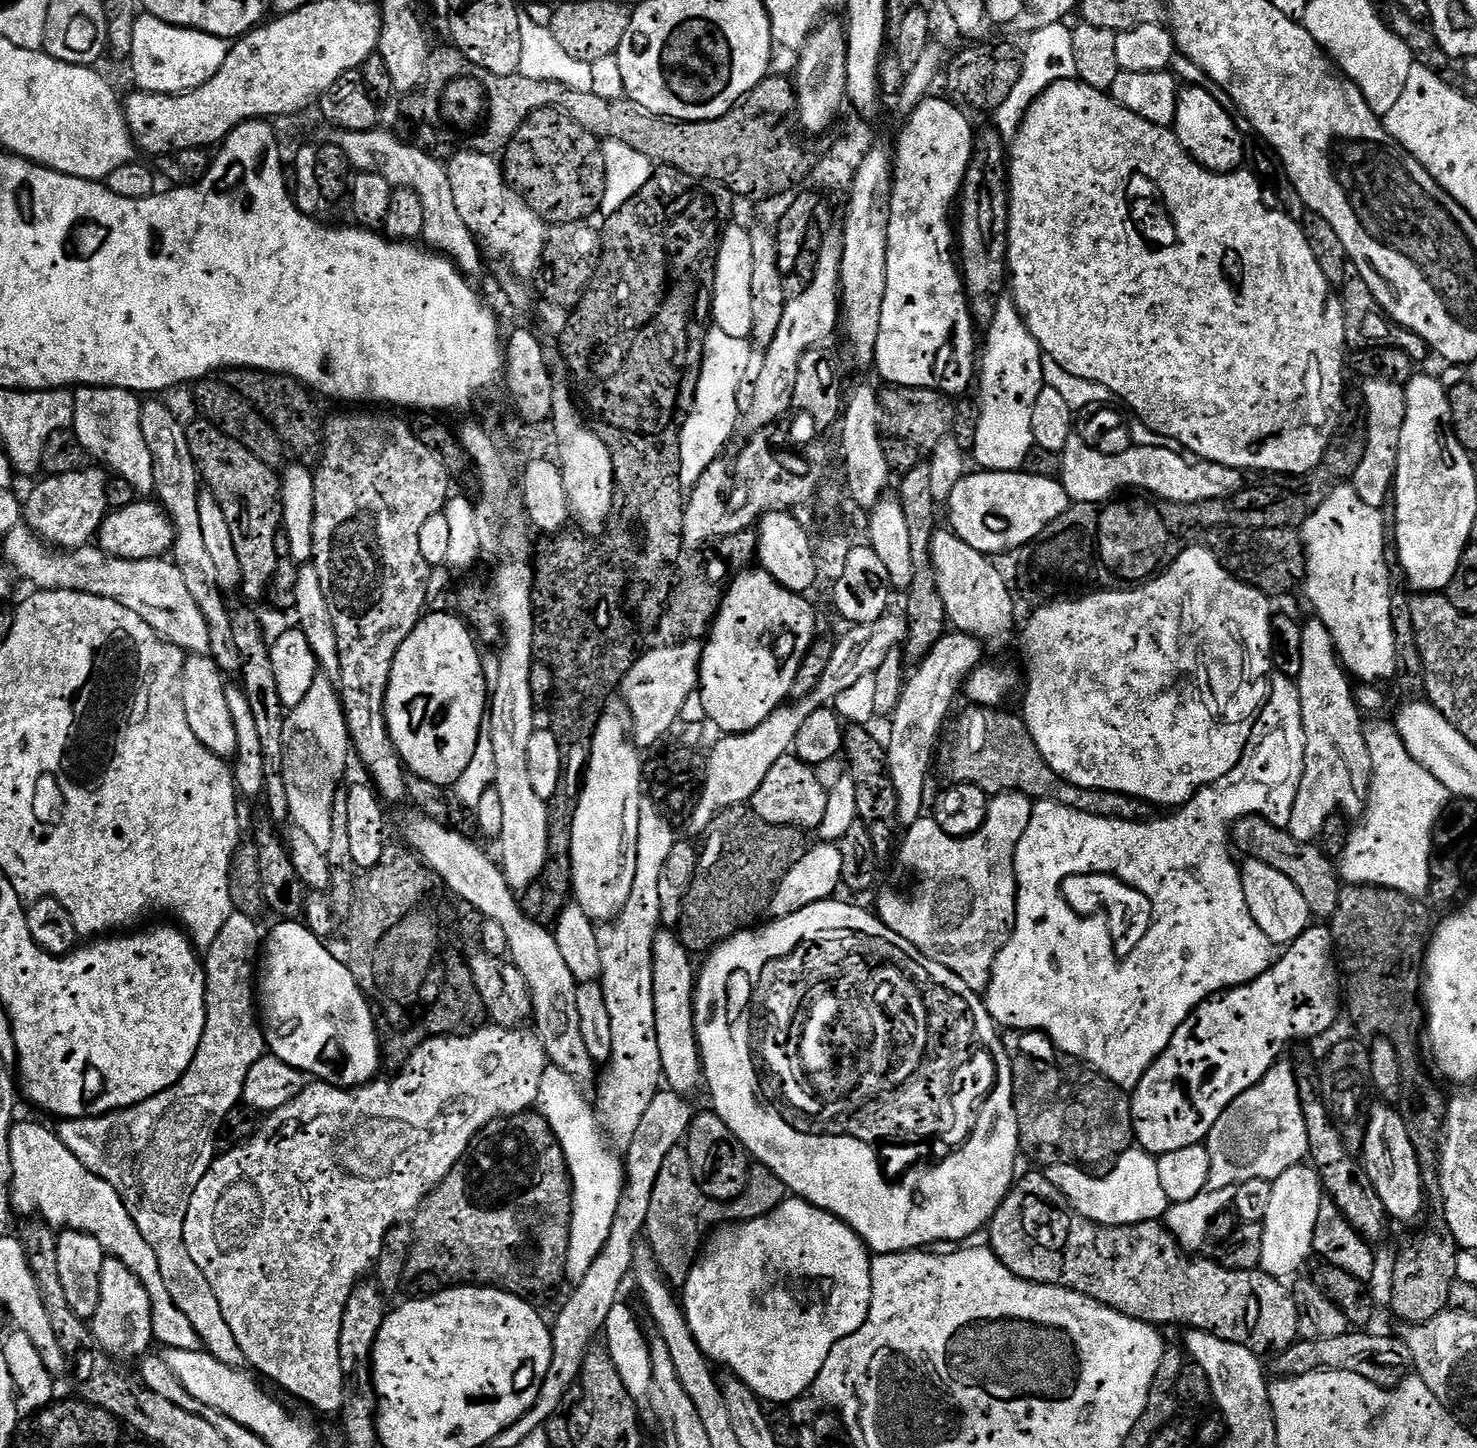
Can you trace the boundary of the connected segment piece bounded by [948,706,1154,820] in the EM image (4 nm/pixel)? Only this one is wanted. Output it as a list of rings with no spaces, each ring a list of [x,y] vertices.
[[[968,706],[968,709],[960,716],[956,724],[956,741],[952,744],[952,761],[948,768],[952,771],[951,779],[961,784],[973,784],[982,791],[987,792],[989,797],[1000,796],[1003,792],[1021,792],[1026,794],[1032,801],[1053,800],[1067,808],[1078,810],[1082,814],[1094,814],[1098,818],[1114,818],[1115,820],[1146,820],[1153,815],[1153,805],[1145,800],[1139,800],[1133,796],[1127,796],[1121,792],[1110,790],[1098,790],[1097,788],[1079,788],[1064,780],[1042,758],[1038,746],[1034,746],[1034,738],[1030,738],[1030,730],[1024,725],[1023,715],[1012,712],[1003,712],[1003,707],[979,707]]]

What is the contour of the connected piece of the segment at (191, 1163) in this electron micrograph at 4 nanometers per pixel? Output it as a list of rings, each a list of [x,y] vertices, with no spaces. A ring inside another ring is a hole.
[[[233,911],[232,916],[226,918],[226,926],[222,926],[218,938],[214,938],[206,950],[202,960],[206,978],[206,1026],[202,1030],[202,1042],[194,1054],[194,1062],[190,1062],[184,1077],[173,1088],[167,1088],[132,1108],[120,1108],[116,1112],[107,1112],[105,1116],[60,1120],[58,1124],[58,1135],[66,1150],[70,1150],[70,1154],[74,1154],[86,1170],[110,1182],[110,1186],[118,1190],[130,1218],[134,1218],[138,1230],[142,1230],[142,1238],[146,1238],[146,1242],[150,1242],[150,1250],[158,1254],[162,1282],[166,1282],[166,1290],[170,1290],[170,1298],[174,1298],[178,1310],[182,1310],[182,1314],[190,1318],[194,1330],[198,1330],[203,1351],[218,1358],[218,1362],[226,1362],[226,1366],[231,1368],[244,1368],[246,1361],[238,1346],[238,1338],[234,1338],[226,1318],[222,1318],[222,1306],[218,1306],[218,1298],[214,1298],[214,1290],[210,1290],[206,1274],[198,1270],[194,1258],[190,1258],[190,1250],[186,1250],[184,1223],[194,1190],[198,1190],[198,1182],[206,1178],[212,1161],[218,1155],[216,1135],[221,1135],[230,1110],[244,1099],[246,1074],[250,1074],[250,1066],[266,1054],[266,1033],[258,1019],[256,983],[258,961],[262,956],[262,932],[260,936],[256,923],[257,917]]]

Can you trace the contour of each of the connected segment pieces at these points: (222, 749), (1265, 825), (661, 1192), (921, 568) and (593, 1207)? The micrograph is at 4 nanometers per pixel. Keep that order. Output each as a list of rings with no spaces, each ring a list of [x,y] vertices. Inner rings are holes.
[[[195,653],[189,655],[183,666],[182,674],[182,704],[186,713],[186,722],[194,736],[211,753],[223,760],[235,757],[237,750],[237,735],[234,729],[230,708],[226,703],[224,673],[217,666],[211,655]]]
[[[1244,816],[1236,821],[1232,825],[1230,840],[1237,853],[1245,852],[1245,857],[1266,862],[1266,866],[1274,866],[1274,870],[1286,874],[1286,878],[1298,886],[1302,898],[1306,898],[1306,906],[1310,906],[1317,921],[1331,921],[1332,915],[1338,910],[1342,881],[1333,857],[1331,860],[1319,848],[1319,843],[1298,842],[1298,838],[1294,838],[1285,829],[1273,828],[1264,816]]]
[[[684,1146],[670,1150],[670,1154],[663,1159],[662,1170],[658,1173],[658,1180],[654,1185],[653,1197],[650,1201],[649,1216],[646,1218],[646,1243],[652,1249],[654,1258],[658,1262],[660,1271],[664,1273],[669,1285],[673,1289],[683,1289],[690,1270],[696,1265],[696,1261],[706,1243],[706,1237],[713,1230],[733,1222],[741,1220],[753,1220],[770,1214],[786,1198],[786,1189],[777,1176],[770,1169],[756,1166],[748,1173],[748,1185],[746,1190],[736,1200],[712,1200],[698,1186],[694,1178],[694,1170],[690,1166],[688,1149]]]
[[[926,462],[914,466],[914,470],[899,477],[900,493],[898,499],[902,514],[906,514],[906,527],[910,534],[910,551],[914,557],[914,582],[906,589],[908,596],[908,639],[902,645],[902,651],[909,661],[919,662],[925,654],[946,634],[946,606],[942,594],[938,594],[936,571],[932,565],[932,534],[937,531],[936,511],[938,505],[930,491],[930,466]]]
[[[549,1065],[543,1072],[536,1103],[537,1111],[546,1118],[562,1146],[572,1179],[572,1218],[570,1246],[567,1252],[567,1279],[574,1284],[584,1276],[602,1252],[616,1218],[625,1185],[623,1157],[612,1150],[594,1114],[591,1104],[580,1092],[581,1085],[565,1071]]]

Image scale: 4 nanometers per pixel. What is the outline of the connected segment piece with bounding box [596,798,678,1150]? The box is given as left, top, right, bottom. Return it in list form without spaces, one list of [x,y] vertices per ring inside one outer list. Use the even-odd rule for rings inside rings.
[[[651,798],[641,799],[640,821],[638,822],[638,870],[634,874],[634,890],[630,890],[630,898],[619,916],[611,922],[604,922],[597,927],[598,958],[602,958],[599,985],[604,990],[606,1010],[610,1010],[611,1030],[613,1031],[614,1046],[609,1066],[601,1075],[600,1084],[600,1110],[610,1128],[610,1134],[619,1149],[625,1150],[634,1137],[639,1123],[647,1111],[652,1100],[657,1096],[663,1083],[660,1052],[656,1038],[656,1020],[654,1014],[654,966],[652,965],[652,951],[654,938],[661,931],[662,917],[660,915],[661,899],[658,898],[658,878],[661,877],[662,866],[674,849],[678,835],[674,829],[673,821],[665,816]]]

